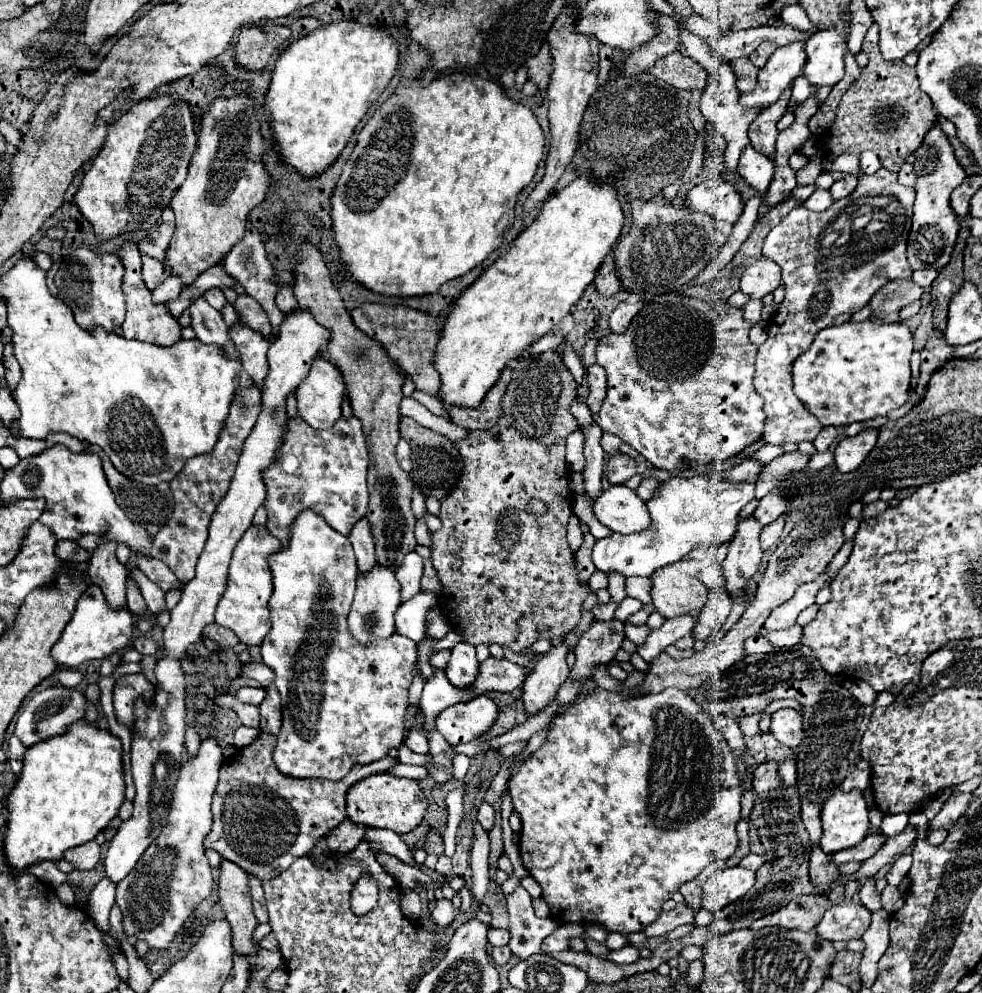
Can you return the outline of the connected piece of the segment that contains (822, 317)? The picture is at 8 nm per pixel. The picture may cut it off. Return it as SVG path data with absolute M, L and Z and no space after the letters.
M880 168L872 176L860 174L858 188L848 198L836 200L824 212L812 212L804 206L794 208L766 236L762 254L766 258L772 258L772 262L780 266L786 294L778 314L768 322L768 340L758 348L756 356L756 392L766 400L764 404L766 426L762 434L762 440L766 444L764 448L755 452L752 458L760 460L762 466L770 464L784 453L781 446L771 444L802 442L802 440L812 442L822 430L822 424L812 414L808 414L806 406L792 390L792 362L809 349L816 334L824 326L840 326L848 322L852 314L864 308L870 302L872 294L876 294L876 290L880 290L886 282L898 278L912 278L914 270L906 260L906 240L912 224L912 202L914 202L914 190L902 186L894 172Z

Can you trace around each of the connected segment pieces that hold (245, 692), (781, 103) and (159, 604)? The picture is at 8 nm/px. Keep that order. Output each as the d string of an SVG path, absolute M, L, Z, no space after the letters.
M246 686L246 688L240 688L238 694L236 694L236 698L240 702L246 702L246 704L260 704L264 700L264 696L266 696L264 686L254 686L254 688Z
M792 86L780 96L780 100L778 100L772 108L760 112L760 116L756 116L754 122L750 124L750 130L748 130L748 132L750 132L750 144L752 144L758 152L766 154L768 158L774 156L776 136L778 136L776 122L778 122L780 116L786 112L786 106L788 106L788 100L790 100L790 92L792 92Z
M134 570L132 578L138 582L140 592L142 592L144 600L146 600L146 606L148 606L148 610L152 614L158 614L160 610L166 610L166 606L164 606L164 594L162 594L162 590L158 590L154 586L154 582L148 582L148 578L140 570Z

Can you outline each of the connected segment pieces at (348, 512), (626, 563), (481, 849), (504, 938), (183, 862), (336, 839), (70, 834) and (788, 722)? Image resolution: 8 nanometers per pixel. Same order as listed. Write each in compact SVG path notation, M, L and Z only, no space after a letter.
M300 416L288 418L288 430L284 432L284 446L280 446L280 454L276 454L276 462L264 470L264 486L266 486L266 530L276 536L282 544L288 542L288 534L296 514L304 510L316 510L336 532L348 536L354 522L364 518L368 506L368 488L366 488L366 468L368 468L368 450L362 434L360 422L350 418L340 418L330 430L314 430Z
M694 476L694 478L672 478L664 482L658 490L658 494L648 500L648 510L652 516L652 526L640 534L612 534L608 538L602 538L594 544L592 562L596 570L610 574L610 572L622 572L624 576L652 576L658 568L682 560L692 548L708 546L708 544L720 544L728 540L736 532L738 524L738 512L744 504L748 504L754 498L754 484L750 482L714 482L708 476Z
M472 810L472 820L474 820L474 834L476 842L470 852L470 868L472 868L472 890L478 902L488 892L488 852L490 852L490 840L484 828L476 822L476 810Z
M490 928L488 930L488 942L492 946L506 946L510 942L510 930L498 930L498 928Z
M208 736L200 744L198 756L180 768L170 798L168 822L160 836L146 848L136 868L116 888L124 934L146 940L150 950L166 950L194 908L212 896L214 878L204 856L204 838L212 828L210 804L223 762L217 739Z
M344 820L338 828L334 828L332 832L328 832L328 848L332 852L346 852L352 846L358 846L358 842L362 840L366 832L366 826L362 824L354 824L350 820Z
M80 720L68 730L68 734L48 738L28 748L18 784L6 800L8 818L4 830L4 858L8 858L8 866L12 866L12 872L18 874L24 872L28 866L34 866L36 862L62 860L66 850L94 840L96 834L102 832L110 824L110 820L118 816L118 808L122 806L122 802L122 742L114 734Z
M782 708L772 714L772 736L788 748L796 748L802 740L802 714L792 708Z

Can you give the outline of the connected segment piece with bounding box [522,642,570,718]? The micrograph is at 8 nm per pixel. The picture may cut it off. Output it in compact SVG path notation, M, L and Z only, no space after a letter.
M556 642L548 654L540 656L532 668L532 674L526 678L522 686L522 708L528 718L542 712L550 706L568 678L568 664L566 664L568 646L566 642Z

